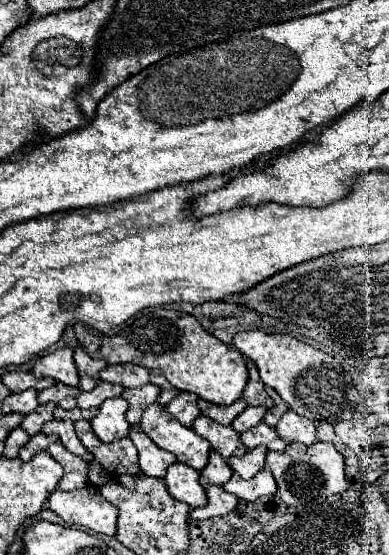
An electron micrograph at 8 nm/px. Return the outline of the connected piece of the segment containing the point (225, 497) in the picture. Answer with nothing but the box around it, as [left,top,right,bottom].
[189,486,239,520]

